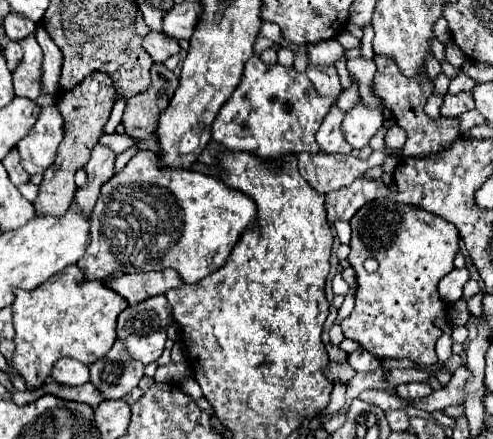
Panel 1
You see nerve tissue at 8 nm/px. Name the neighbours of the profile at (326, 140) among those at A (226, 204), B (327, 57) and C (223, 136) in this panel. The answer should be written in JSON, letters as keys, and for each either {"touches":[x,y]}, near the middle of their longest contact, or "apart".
{"A":"apart","B":"apart","C":{"touches":[318,129]}}

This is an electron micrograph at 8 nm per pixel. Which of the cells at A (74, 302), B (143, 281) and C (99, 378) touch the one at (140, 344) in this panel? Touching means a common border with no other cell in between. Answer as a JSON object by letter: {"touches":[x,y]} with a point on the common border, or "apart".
{"A":{"touches":[117,322]},"B":{"touches":[146,298]},"C":{"touches":[129,352]}}

